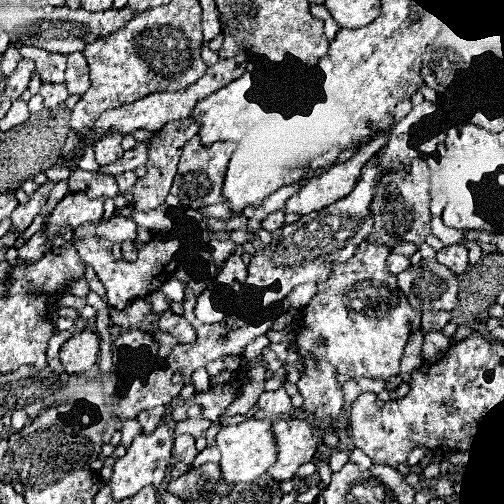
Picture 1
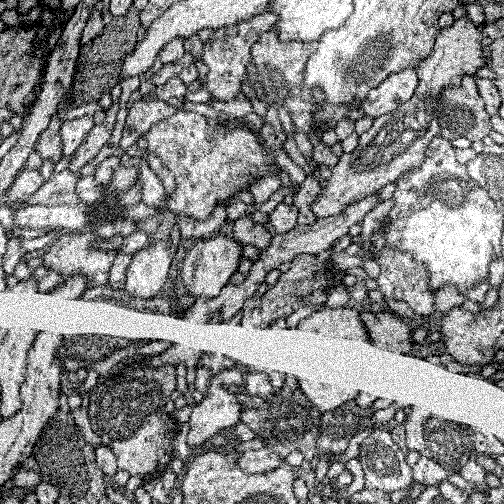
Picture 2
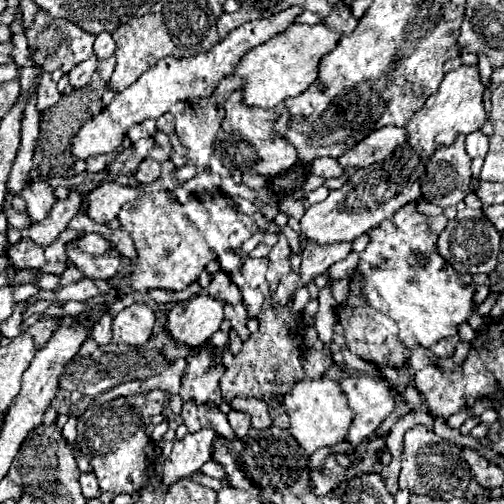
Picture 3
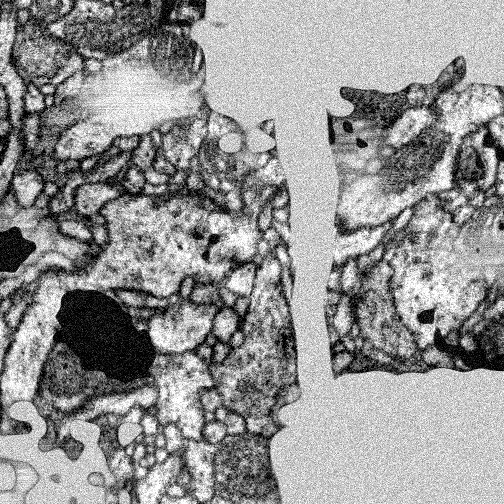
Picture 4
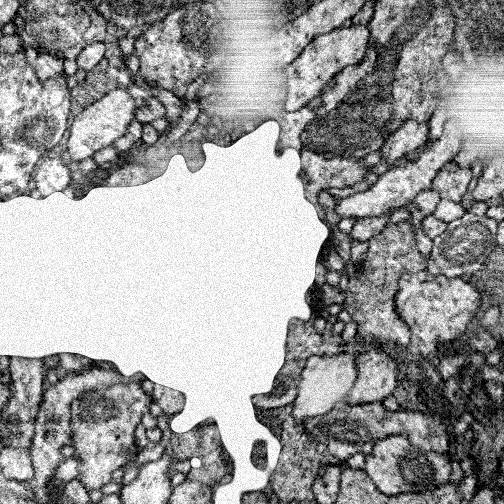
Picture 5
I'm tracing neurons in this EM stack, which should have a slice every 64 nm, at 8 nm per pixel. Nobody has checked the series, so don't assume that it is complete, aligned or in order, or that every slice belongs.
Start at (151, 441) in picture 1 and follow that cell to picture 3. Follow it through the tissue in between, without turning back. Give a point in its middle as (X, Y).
(189, 455)

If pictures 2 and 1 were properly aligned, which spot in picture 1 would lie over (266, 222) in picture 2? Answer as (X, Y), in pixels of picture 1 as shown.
(192, 314)

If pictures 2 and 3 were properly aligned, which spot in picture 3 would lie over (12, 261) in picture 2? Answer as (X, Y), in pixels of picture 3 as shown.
(0, 323)

